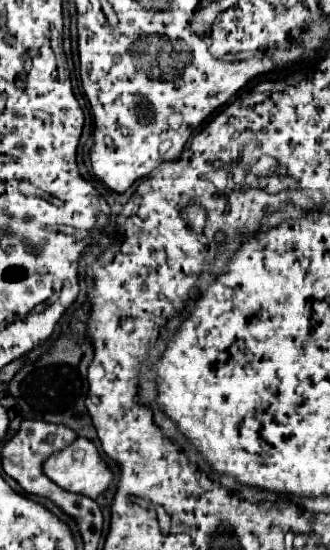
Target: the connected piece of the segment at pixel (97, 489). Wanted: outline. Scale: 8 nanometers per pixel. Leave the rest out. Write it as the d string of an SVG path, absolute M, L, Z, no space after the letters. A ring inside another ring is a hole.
M76 438L64 450L58 450L58 452L50 454L50 458L42 464L42 472L56 486L60 486L60 488L64 488L68 492L74 492L74 494L88 496L88 498L100 496L108 488L108 484L112 482L112 470L100 458L100 454L96 452L96 446L90 440L86 440L86 438Z

